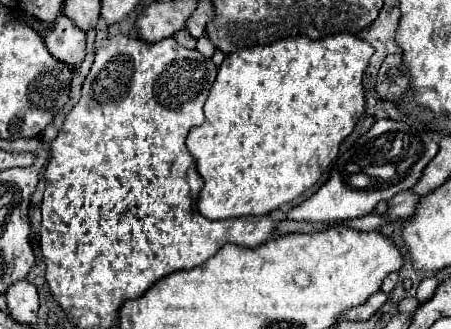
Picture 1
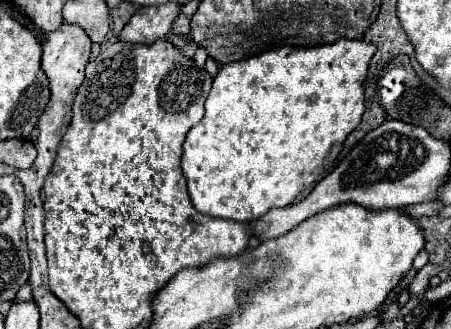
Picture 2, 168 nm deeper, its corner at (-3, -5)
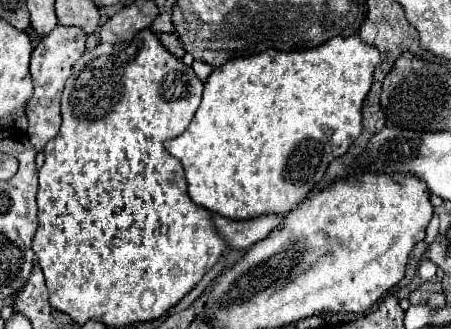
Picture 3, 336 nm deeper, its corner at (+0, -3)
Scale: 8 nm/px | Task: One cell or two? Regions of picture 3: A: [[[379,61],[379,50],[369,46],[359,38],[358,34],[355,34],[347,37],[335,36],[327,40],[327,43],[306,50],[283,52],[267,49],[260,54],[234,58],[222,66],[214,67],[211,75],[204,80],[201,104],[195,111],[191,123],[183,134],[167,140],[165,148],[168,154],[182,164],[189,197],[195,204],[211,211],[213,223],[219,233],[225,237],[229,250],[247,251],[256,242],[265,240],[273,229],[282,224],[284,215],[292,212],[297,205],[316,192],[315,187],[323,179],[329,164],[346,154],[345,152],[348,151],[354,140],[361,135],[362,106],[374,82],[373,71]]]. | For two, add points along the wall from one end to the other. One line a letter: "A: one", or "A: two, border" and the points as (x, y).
A: two, border (212, 213), (216, 212), (235, 220), (267, 212), (280, 212), (283, 215)

